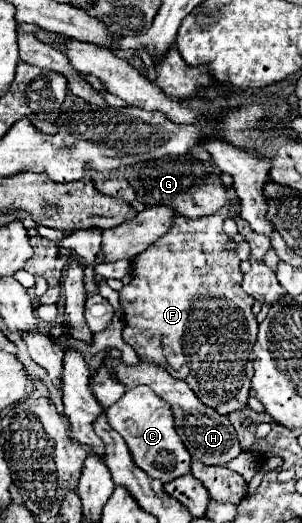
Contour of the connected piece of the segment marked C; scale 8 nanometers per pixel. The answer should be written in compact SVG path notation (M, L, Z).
M140 385L128 389L110 409L106 409L106 419L112 429L116 429L134 457L134 463L148 473L152 479L160 479L162 483L174 481L190 471L190 453L186 451L184 443L180 441L174 429L174 417L170 405L162 401L154 391Z

